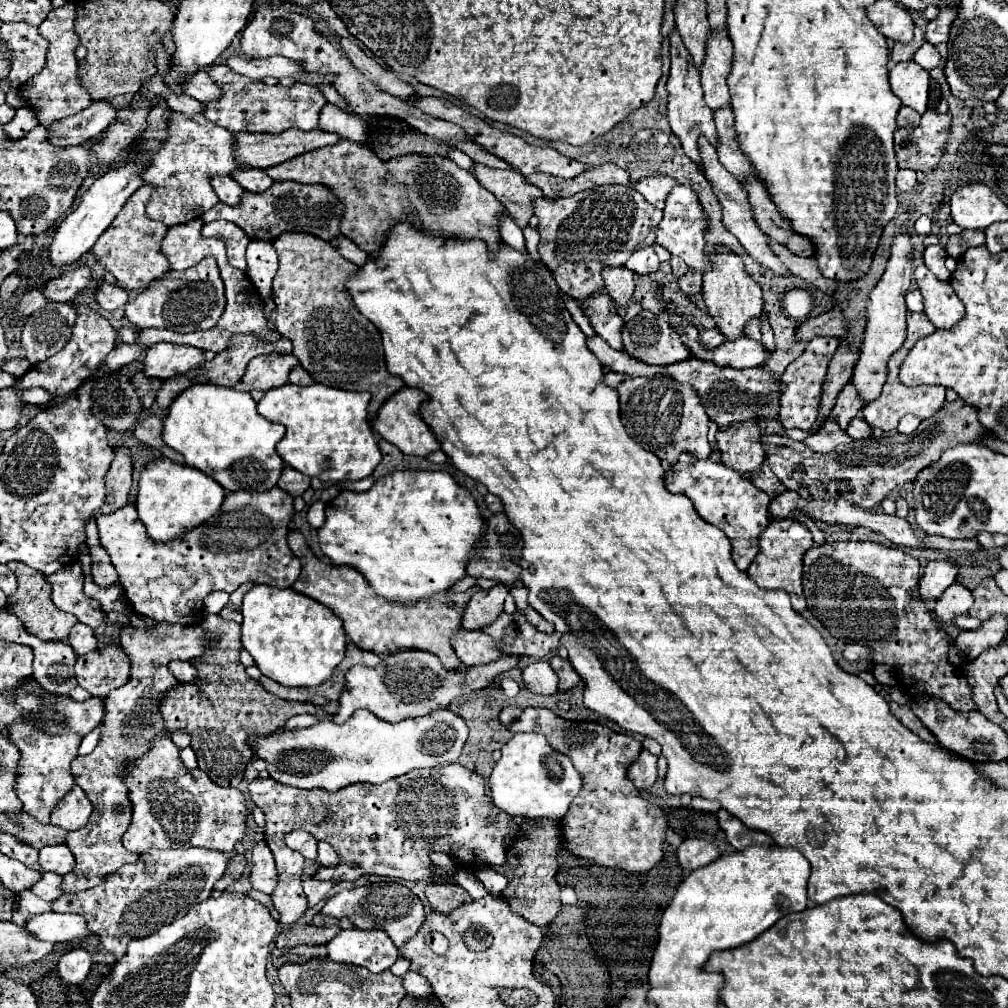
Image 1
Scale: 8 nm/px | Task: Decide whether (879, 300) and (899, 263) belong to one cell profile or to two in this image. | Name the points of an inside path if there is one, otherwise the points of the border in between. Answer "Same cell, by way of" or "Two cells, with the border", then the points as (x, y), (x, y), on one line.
Same cell, by way of (892, 282)

